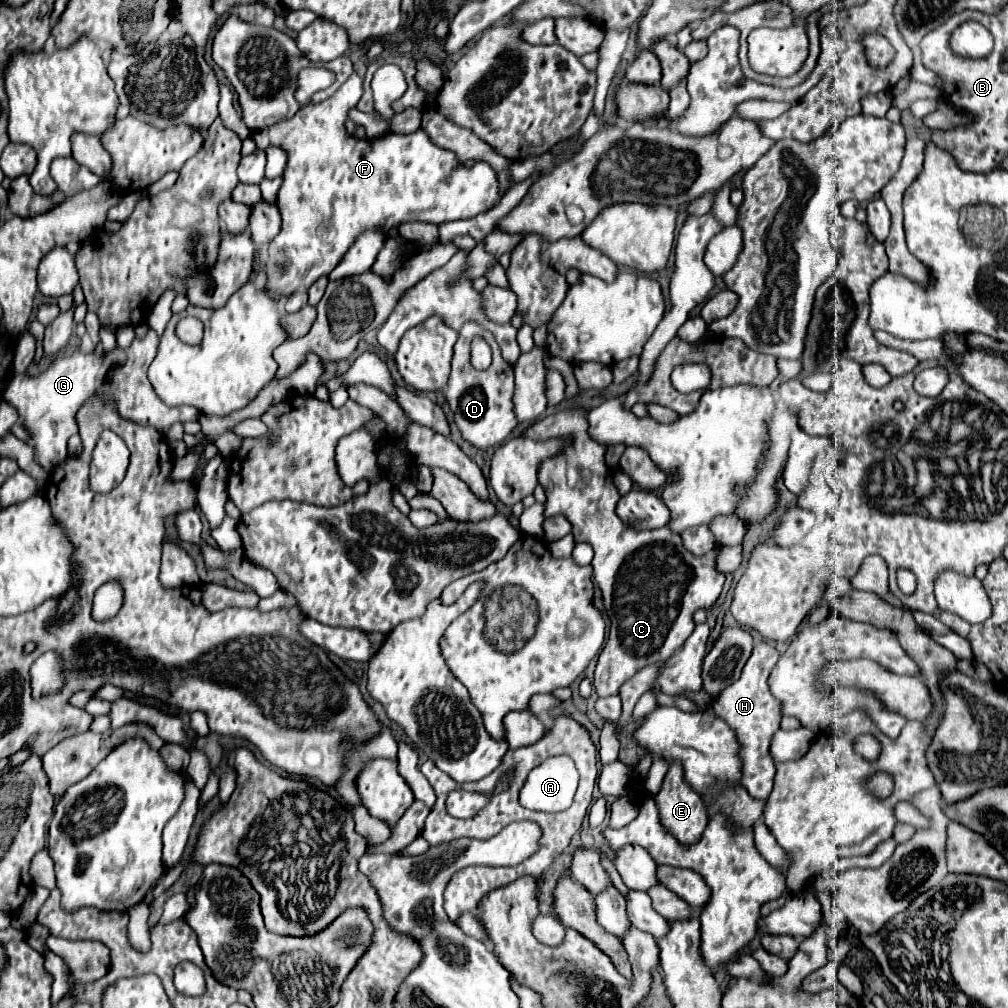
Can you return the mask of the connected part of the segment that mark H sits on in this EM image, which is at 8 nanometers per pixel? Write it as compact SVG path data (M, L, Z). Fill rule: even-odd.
M760 642L750 660L746 662L746 668L742 670L742 676L730 684L726 690L722 690L718 694L718 698L712 704L712 710L718 718L722 718L738 736L740 742L740 760L742 760L742 786L748 790L750 796L764 800L770 790L772 790L772 782L774 782L774 762L770 758L768 746L772 740L772 734L780 728L780 712L778 712L778 702L770 696L770 690L766 688L766 680L772 672L772 668L778 662L778 650L768 644L768 642Z

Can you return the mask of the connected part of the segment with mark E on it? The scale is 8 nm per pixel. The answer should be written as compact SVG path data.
M672 764L664 782L662 790L654 796L658 814L660 814L660 824L680 842L680 844L696 844L702 838L702 832L708 824L708 810L704 806L704 800L692 792L692 788L684 782L682 778L682 768L678 764Z

